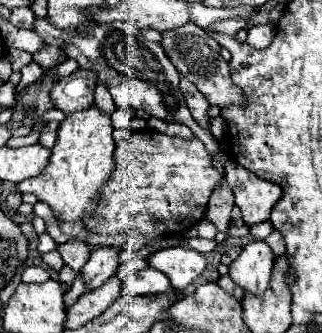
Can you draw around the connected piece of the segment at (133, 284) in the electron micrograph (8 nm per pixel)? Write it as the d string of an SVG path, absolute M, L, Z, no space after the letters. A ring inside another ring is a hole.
M144 268L122 282L122 296L148 296L148 294L162 294L170 288L166 276L154 268Z

